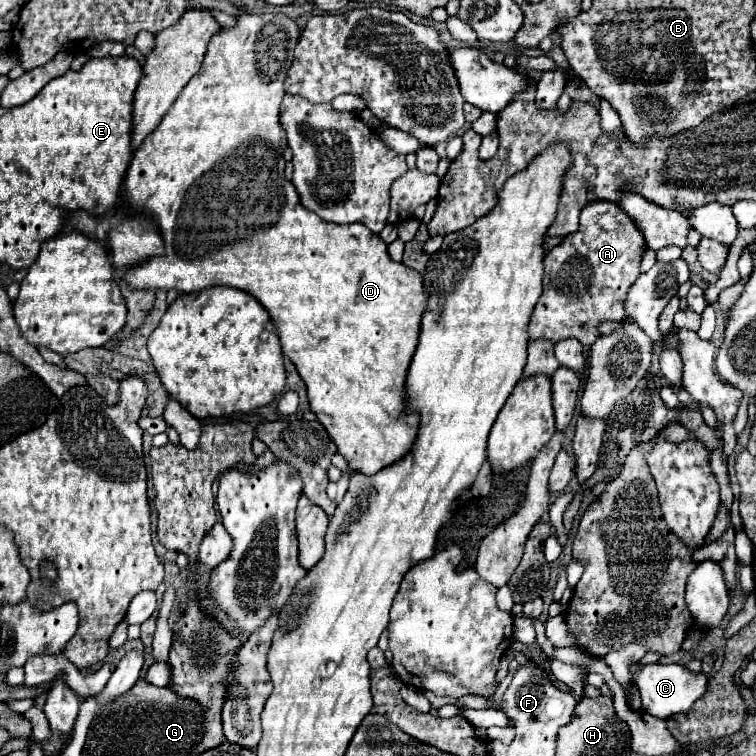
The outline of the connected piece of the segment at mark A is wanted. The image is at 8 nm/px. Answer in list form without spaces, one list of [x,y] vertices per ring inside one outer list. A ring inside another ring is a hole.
[[[593,202],[581,212],[579,230],[563,238],[563,242],[545,256],[543,294],[529,322],[531,340],[567,340],[577,338],[591,346],[597,340],[597,324],[601,320],[625,318],[625,298],[637,280],[639,262],[645,252],[645,240],[637,224],[613,202]]]

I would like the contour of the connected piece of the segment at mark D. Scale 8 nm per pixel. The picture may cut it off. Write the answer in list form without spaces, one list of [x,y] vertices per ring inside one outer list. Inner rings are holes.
[[[243,10],[243,12],[239,12],[237,24],[233,28],[221,28],[211,38],[201,70],[181,90],[181,94],[177,96],[173,106],[163,116],[161,124],[139,146],[139,150],[135,152],[131,166],[127,170],[123,194],[133,210],[147,214],[149,218],[153,218],[159,224],[167,252],[163,258],[157,256],[157,258],[147,260],[145,264],[139,264],[137,268],[131,268],[125,274],[125,280],[133,288],[155,288],[155,290],[175,288],[179,292],[197,292],[197,290],[203,290],[209,286],[233,286],[233,288],[239,288],[247,294],[255,296],[267,308],[267,312],[271,314],[271,318],[279,330],[283,354],[295,364],[299,376],[303,378],[303,382],[307,386],[311,412],[317,416],[317,420],[329,432],[329,438],[335,442],[337,452],[347,460],[347,470],[343,470],[343,476],[337,482],[327,484],[327,496],[339,502],[347,492],[347,484],[349,484],[349,478],[353,476],[353,472],[357,472],[357,474],[361,472],[367,476],[373,472],[379,472],[381,468],[407,456],[413,442],[415,442],[417,428],[419,428],[419,416],[417,416],[417,412],[413,412],[405,404],[405,380],[407,380],[407,370],[409,370],[411,358],[413,358],[417,342],[419,342],[421,316],[427,308],[429,292],[427,292],[419,272],[409,270],[401,262],[393,262],[389,258],[387,244],[377,234],[369,232],[369,228],[365,228],[363,224],[339,226],[339,224],[325,222],[323,218],[309,212],[307,208],[301,208],[297,190],[293,188],[293,184],[289,180],[285,180],[285,174],[283,174],[285,172],[285,158],[279,156],[279,150],[287,148],[287,136],[285,136],[285,130],[281,128],[281,122],[279,122],[279,104],[285,96],[283,80],[285,80],[285,72],[289,70],[289,64],[293,60],[293,50],[295,50],[295,44],[299,42],[299,36],[301,36],[301,28],[287,14],[255,14],[255,12]]]

